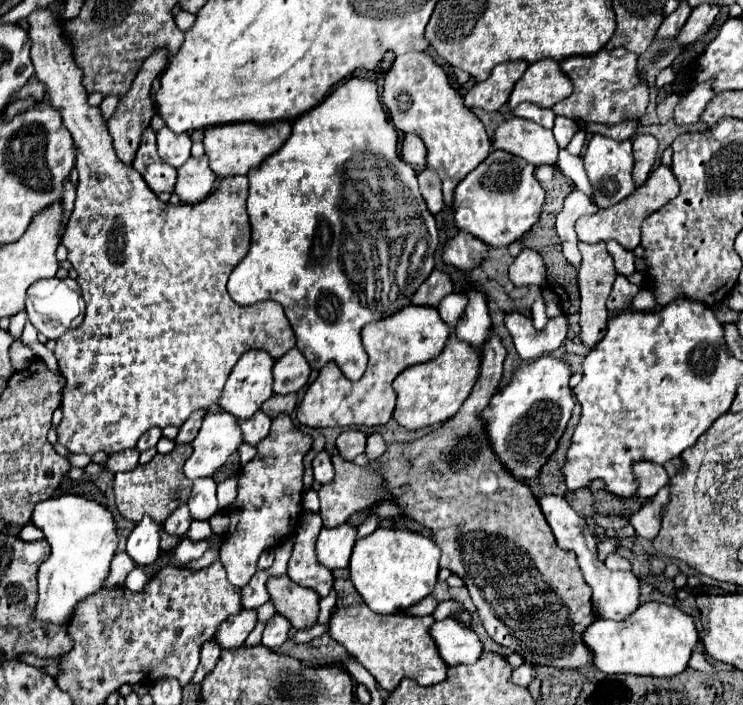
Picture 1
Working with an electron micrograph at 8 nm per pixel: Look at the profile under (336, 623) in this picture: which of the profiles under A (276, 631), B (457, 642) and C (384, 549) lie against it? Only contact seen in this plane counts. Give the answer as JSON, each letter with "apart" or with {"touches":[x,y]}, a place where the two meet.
{"A":"apart","B":{"touches":[436,645]},"C":{"touches":[367,605]}}

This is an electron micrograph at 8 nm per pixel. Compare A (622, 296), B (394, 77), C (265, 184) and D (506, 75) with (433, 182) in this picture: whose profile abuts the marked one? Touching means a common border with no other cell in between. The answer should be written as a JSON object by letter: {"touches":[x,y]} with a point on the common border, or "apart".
{"A":"apart","B":{"touches":[441,184]},"C":{"touches":[423,197]},"D":"apart"}

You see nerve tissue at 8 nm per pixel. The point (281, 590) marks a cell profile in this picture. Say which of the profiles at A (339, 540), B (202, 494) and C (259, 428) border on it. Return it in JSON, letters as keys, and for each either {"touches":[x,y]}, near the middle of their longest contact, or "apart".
{"A":"apart","B":"apart","C":"apart"}

